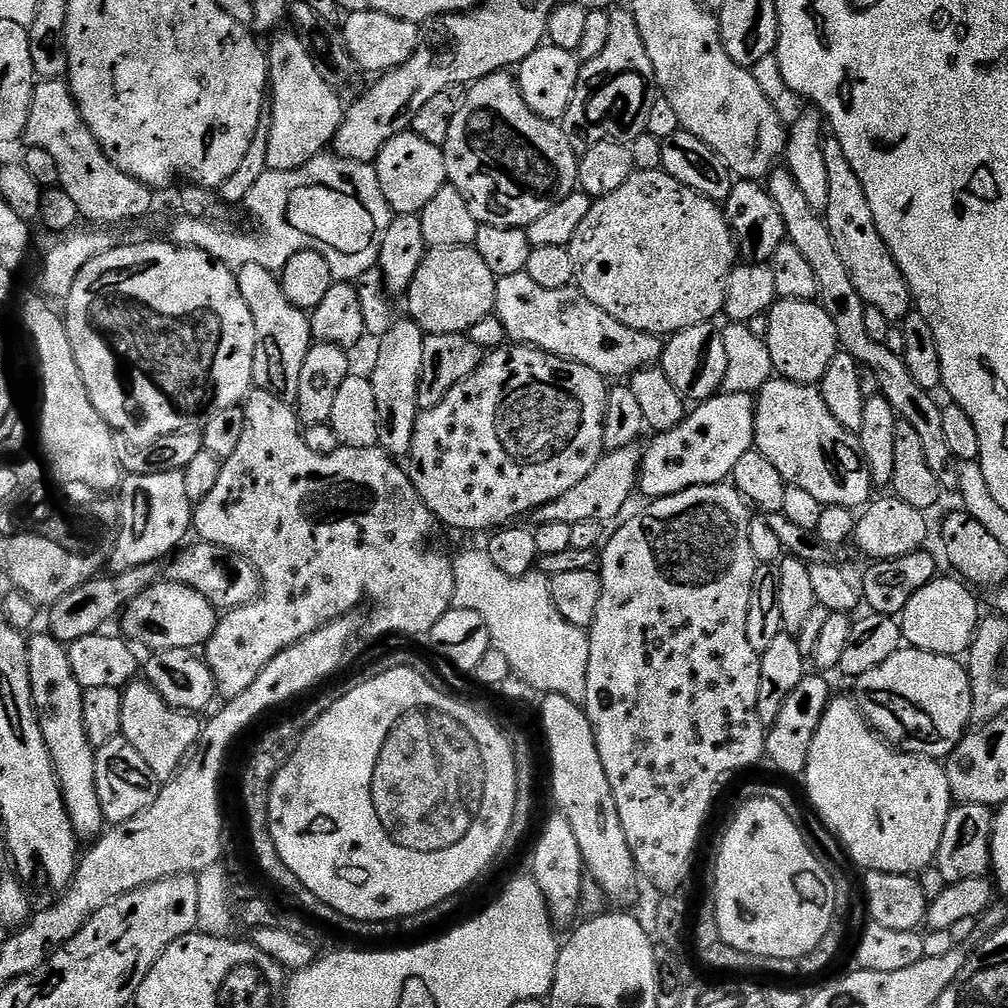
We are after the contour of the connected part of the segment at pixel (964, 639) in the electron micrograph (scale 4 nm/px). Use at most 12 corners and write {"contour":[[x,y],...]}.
{"contour":[[959,579],[922,586],[899,617],[903,639],[960,658],[982,613]]}

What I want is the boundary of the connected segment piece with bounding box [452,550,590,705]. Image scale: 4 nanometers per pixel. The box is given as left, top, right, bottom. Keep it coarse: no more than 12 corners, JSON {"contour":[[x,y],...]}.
{"contour":[[457,555],[452,607],[541,694],[583,705],[588,632],[549,577]]}

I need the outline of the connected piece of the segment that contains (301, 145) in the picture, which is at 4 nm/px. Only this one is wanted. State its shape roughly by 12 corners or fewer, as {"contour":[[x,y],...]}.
{"contour":[[295,31],[267,49],[271,170],[336,139],[345,101]]}

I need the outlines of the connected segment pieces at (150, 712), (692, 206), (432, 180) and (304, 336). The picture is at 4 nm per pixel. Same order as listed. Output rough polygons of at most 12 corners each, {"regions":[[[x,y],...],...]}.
{"regions":[[[147,682],[122,693],[120,731],[162,782],[195,748],[195,715]],[[663,170],[599,197],[583,296],[667,338],[715,321],[738,263],[717,201]],[[411,130],[374,163],[398,216],[448,184],[443,147]],[[239,265],[254,314],[255,387],[295,401],[314,343],[279,275]]]}

